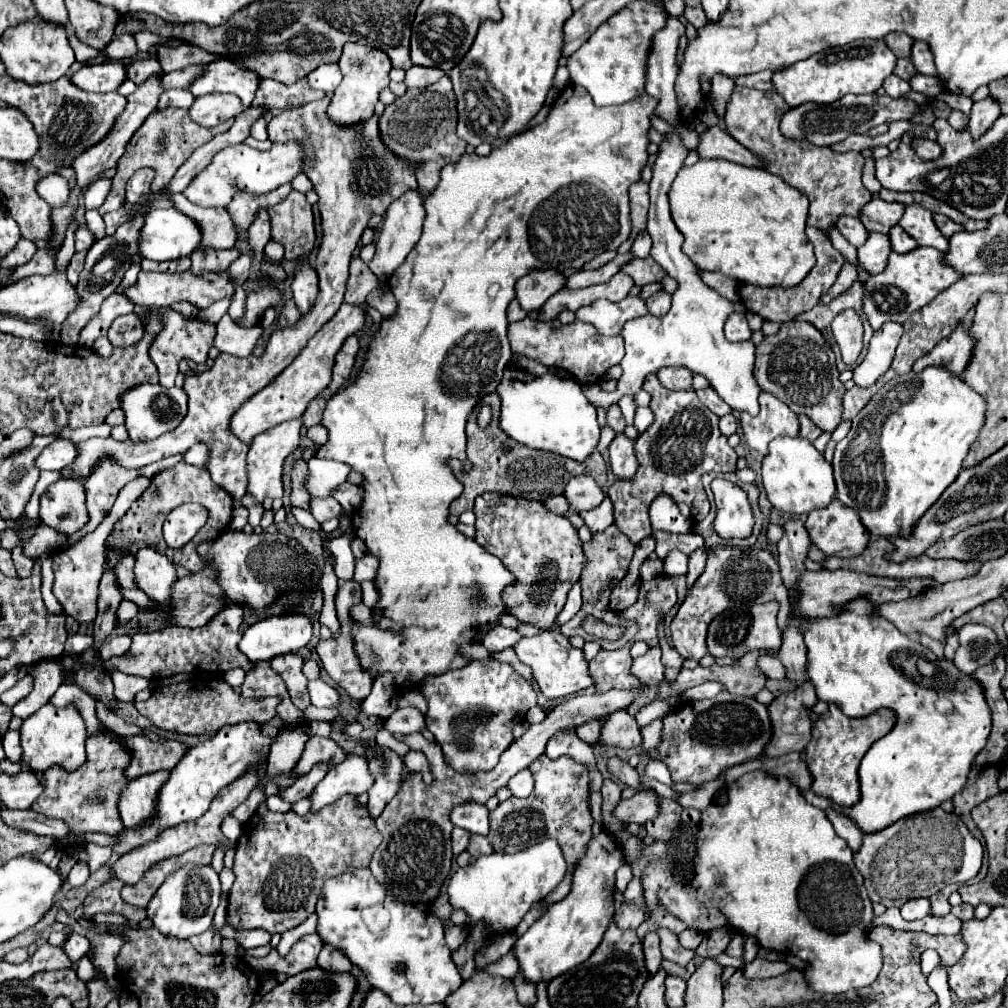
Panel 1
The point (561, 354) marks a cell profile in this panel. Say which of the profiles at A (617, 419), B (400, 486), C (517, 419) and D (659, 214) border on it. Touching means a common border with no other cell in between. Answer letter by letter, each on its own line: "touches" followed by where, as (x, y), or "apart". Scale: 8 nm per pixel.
A: apart
B: touches (509, 340)
C: touches (576, 381)
D: touches (623, 348)

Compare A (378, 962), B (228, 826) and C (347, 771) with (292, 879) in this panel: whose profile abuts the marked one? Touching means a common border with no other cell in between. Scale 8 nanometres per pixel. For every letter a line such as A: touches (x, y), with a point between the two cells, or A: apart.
A: touches (330, 878)
B: touches (240, 834)
C: touches (333, 802)

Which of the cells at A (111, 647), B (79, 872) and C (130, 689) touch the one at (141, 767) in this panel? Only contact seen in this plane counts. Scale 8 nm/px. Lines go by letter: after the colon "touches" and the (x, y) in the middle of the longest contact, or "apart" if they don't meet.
A: apart
B: apart
C: apart

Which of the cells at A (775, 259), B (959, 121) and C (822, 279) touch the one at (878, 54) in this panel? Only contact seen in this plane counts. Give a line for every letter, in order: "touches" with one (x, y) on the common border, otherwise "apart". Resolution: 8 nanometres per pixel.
A: apart
B: apart
C: apart

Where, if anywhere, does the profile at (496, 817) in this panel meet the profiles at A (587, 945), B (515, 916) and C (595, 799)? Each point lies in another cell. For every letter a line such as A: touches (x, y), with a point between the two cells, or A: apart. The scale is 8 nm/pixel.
A: touches (585, 852)
B: touches (536, 843)
C: touches (589, 807)

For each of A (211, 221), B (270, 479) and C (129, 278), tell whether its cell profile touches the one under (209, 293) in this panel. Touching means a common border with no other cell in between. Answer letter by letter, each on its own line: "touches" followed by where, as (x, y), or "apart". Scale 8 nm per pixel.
A: apart
B: apart
C: touches (132, 284)

